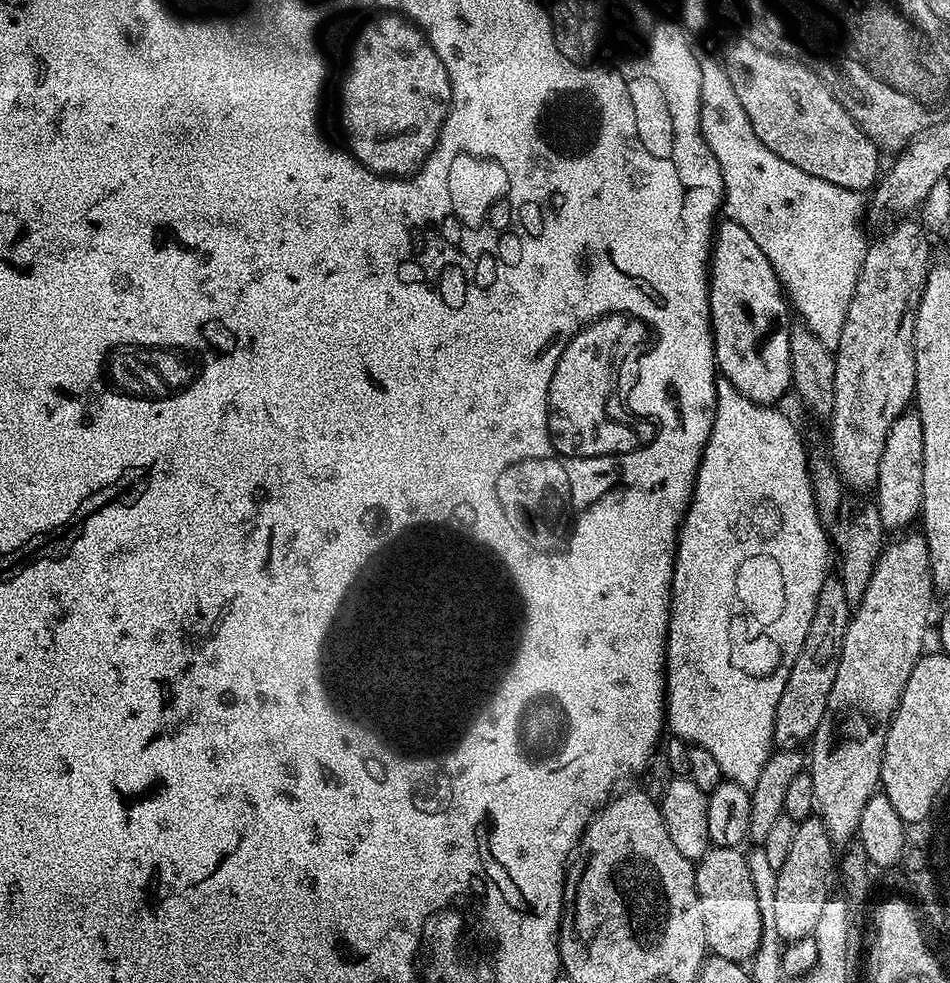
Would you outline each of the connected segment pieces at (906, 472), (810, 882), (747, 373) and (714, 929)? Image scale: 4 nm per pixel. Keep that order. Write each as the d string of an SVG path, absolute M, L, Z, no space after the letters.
M914 410L904 411L894 426L890 426L890 434L886 434L886 446L882 446L882 462L878 462L874 495L874 503L884 529L907 529L917 523L922 502L922 422Z
M809 818L797 823L794 840L790 842L790 851L786 854L786 862L782 862L782 866L777 869L775 880L774 924L772 928L781 941L801 940L811 936L814 929L817 928L822 908L830 898L828 878L832 868L832 851L834 851L834 845L823 822L818 818Z
M725 219L715 229L710 253L710 271L708 273L708 305L712 319L712 341L716 355L716 367L719 375L728 380L746 398L756 404L775 405L792 388L790 358L790 304L786 293L780 286L779 278L774 274L774 266L758 250L758 242L742 230L734 221Z
M712 846L697 861L695 870L698 907L702 909L708 952L727 960L751 961L760 950L766 925L758 910L758 894L754 894L747 855L741 849Z

